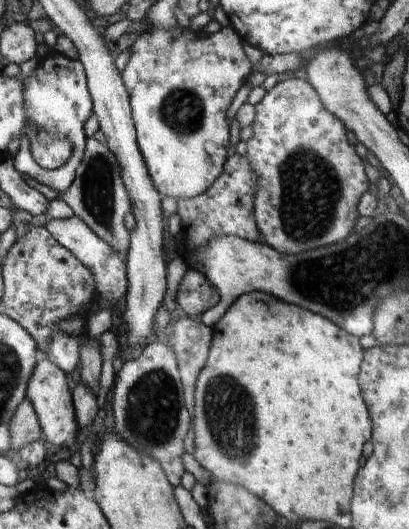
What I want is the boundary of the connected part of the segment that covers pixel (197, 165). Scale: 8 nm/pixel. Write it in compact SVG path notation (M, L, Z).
M152 24L144 32L133 36L129 47L130 60L123 69L122 77L128 92L138 148L150 180L162 197L194 198L216 182L226 164L230 146L226 118L228 107L253 71L242 49L242 40L231 25L208 35L180 25L163 28Z

